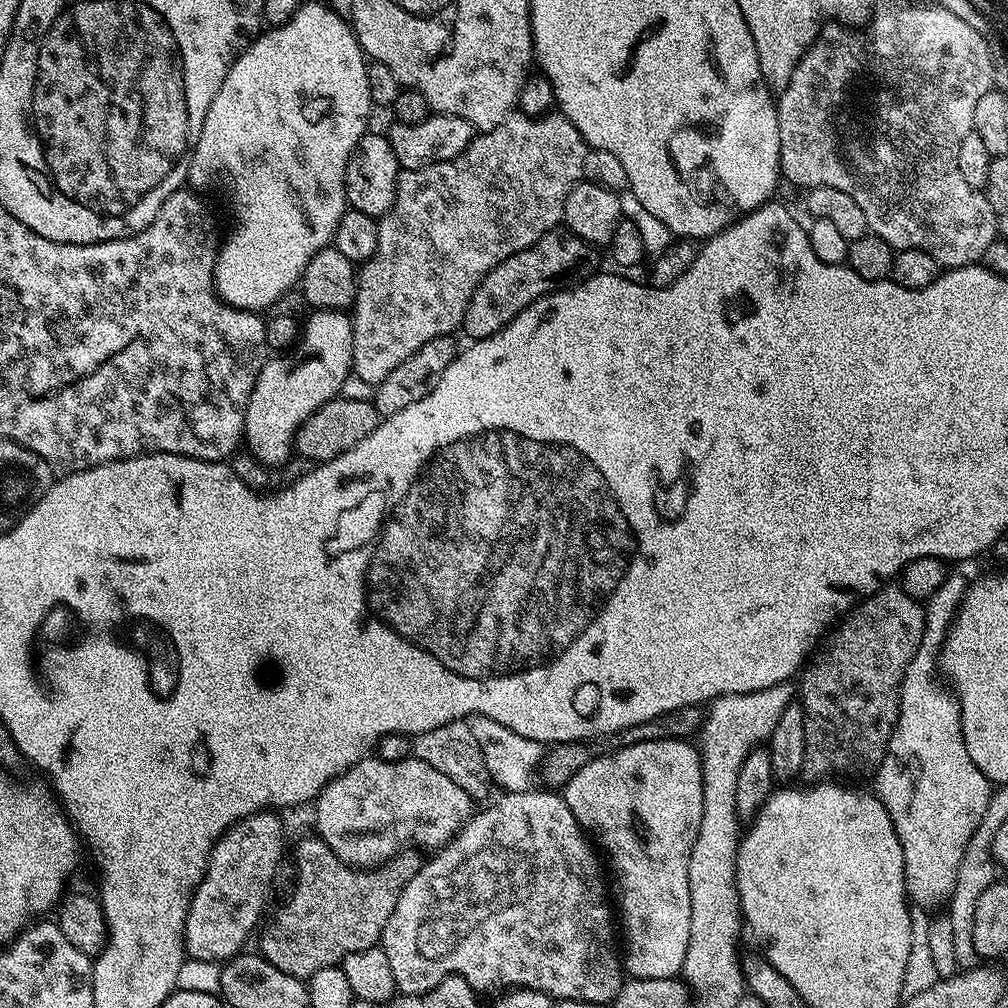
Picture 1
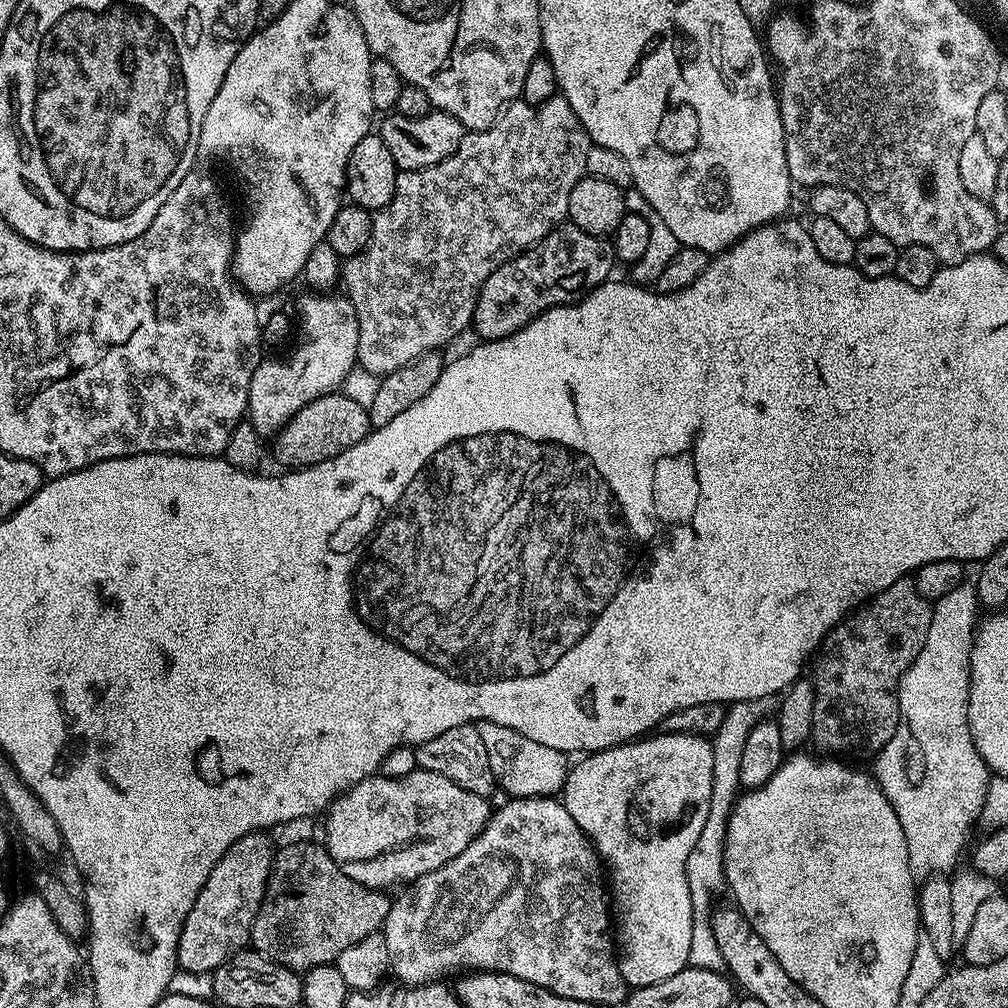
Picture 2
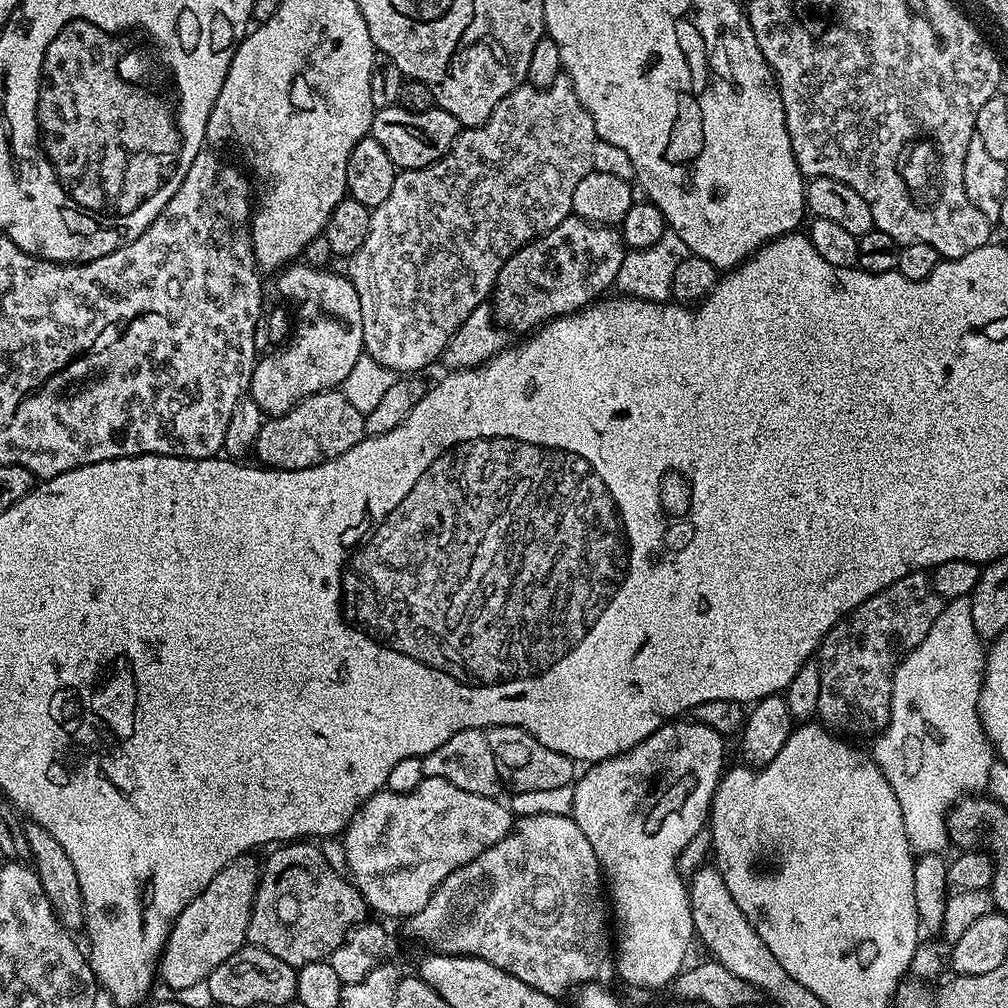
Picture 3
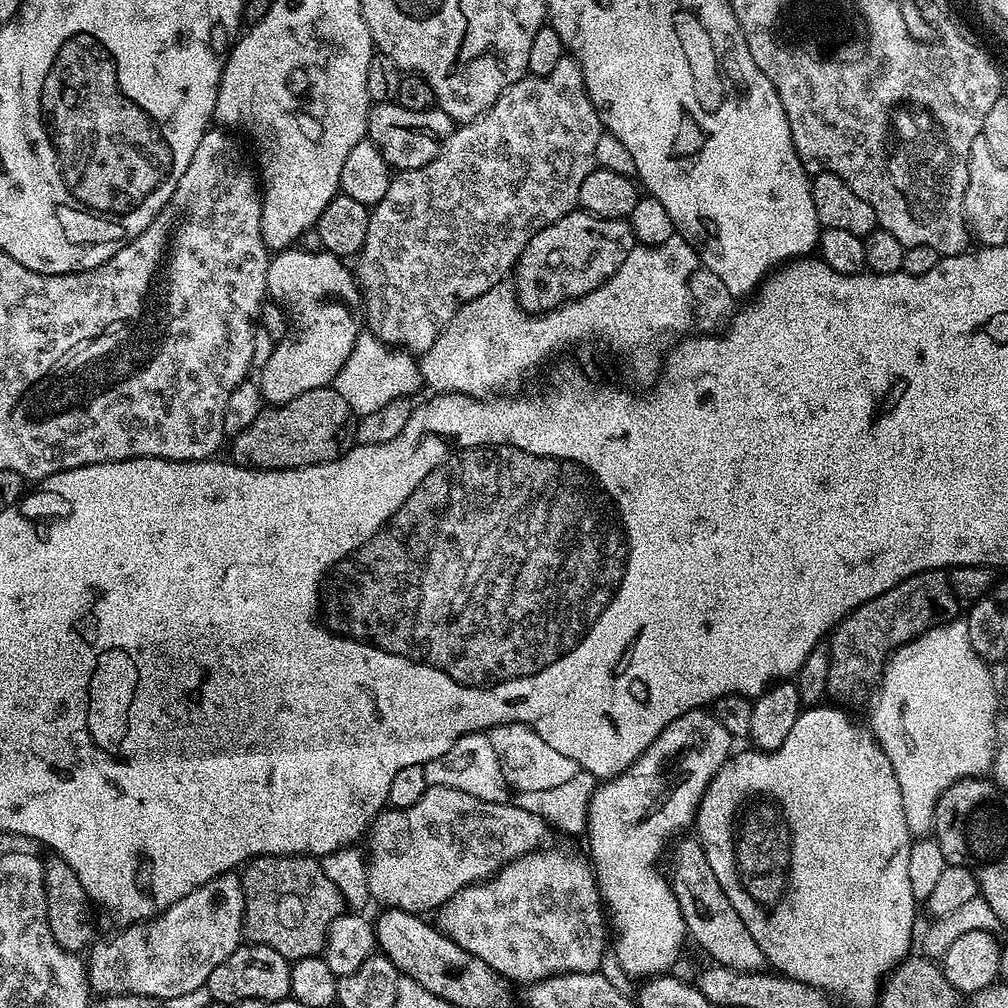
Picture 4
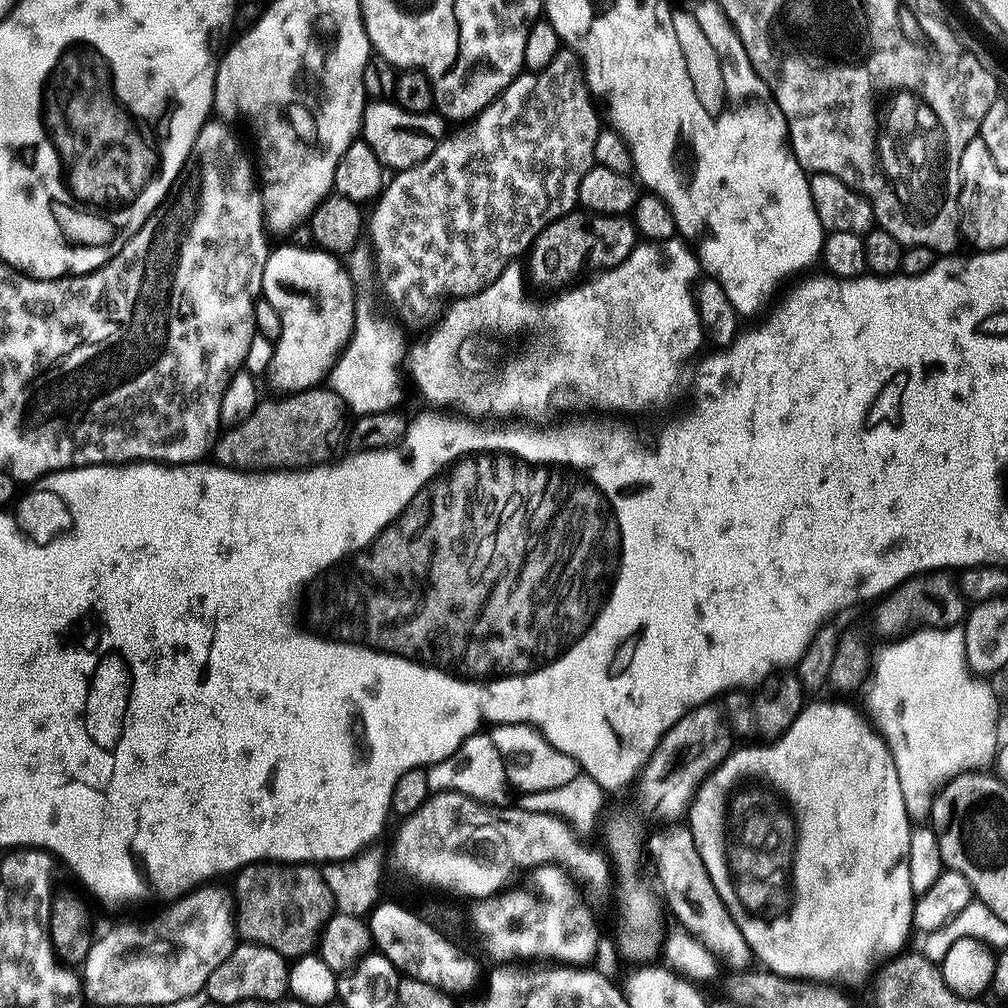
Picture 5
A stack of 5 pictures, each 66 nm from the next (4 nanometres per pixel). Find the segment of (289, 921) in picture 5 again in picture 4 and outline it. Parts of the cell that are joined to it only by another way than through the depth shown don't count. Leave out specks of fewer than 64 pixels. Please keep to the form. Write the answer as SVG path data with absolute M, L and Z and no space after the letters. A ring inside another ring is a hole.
M315 856L255 857L243 869L242 883L243 935L253 944L278 950L278 954L285 956L289 962L321 955L332 923L346 912L343 894L323 873L321 861Z

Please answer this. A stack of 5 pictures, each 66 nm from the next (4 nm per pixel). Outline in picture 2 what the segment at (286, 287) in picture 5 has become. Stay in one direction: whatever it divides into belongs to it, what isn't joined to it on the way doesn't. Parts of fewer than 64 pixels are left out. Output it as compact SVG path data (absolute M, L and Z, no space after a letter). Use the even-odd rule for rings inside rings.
M308 294L312 296L304 296L300 300L300 320L298 316L298 324L304 329L300 332L301 344L289 354L285 360L268 360L268 358L261 359L260 363L256 365L254 374L250 378L250 390L248 391L248 410L246 413L247 419L251 421L253 427L257 429L261 437L272 438L279 433L280 429L288 423L290 418L294 418L294 414L298 414L298 410L302 410L302 406L306 406L310 402L314 402L314 398L325 396L331 392L343 389L344 379L346 374L350 374L352 368L357 367L356 355L358 354L358 314L354 310L351 299L347 295L332 296L336 294Z

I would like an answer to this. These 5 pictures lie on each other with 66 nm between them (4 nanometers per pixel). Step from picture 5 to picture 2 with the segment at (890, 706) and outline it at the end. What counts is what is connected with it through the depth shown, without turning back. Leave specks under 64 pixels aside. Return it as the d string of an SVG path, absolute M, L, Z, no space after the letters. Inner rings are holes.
M972 582L954 586L948 594L943 594L934 602L930 634L926 634L926 642L922 650L918 650L918 658L914 658L900 680L900 721L894 730L894 738L890 738L884 749L874 756L874 779L882 794L886 794L890 806L894 806L898 822L902 822L910 866L920 878L952 872L951 868L959 862L960 855L964 852L964 843L972 832L972 826L974 830L974 825L980 819L980 811L986 800L990 770L974 746L968 725L968 663L978 627L976 608L978 609L976 586Z

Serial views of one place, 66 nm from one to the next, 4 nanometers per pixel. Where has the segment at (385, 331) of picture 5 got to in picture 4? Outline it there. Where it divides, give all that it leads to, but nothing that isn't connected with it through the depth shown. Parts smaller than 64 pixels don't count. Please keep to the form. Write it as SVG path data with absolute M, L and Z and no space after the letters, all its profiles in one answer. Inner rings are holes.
M364 330L354 342L350 358L346 358L342 370L338 370L334 387L338 394L342 394L342 398L346 398L349 406L364 404L363 414L374 414L374 410L386 406L386 402L394 402L394 398L412 398L419 388L425 387L425 383L415 355L384 345L378 337Z

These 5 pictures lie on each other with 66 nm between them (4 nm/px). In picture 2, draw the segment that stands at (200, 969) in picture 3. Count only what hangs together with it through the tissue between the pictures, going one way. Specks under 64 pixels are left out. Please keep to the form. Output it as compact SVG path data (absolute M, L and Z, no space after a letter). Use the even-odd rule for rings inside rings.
M251 832L238 838L238 842L222 854L218 866L210 870L210 878L206 878L206 886L202 886L182 926L176 963L183 971L211 974L235 952L243 952L249 947L254 918L264 900L264 891L272 873L274 847L268 836L271 835Z

